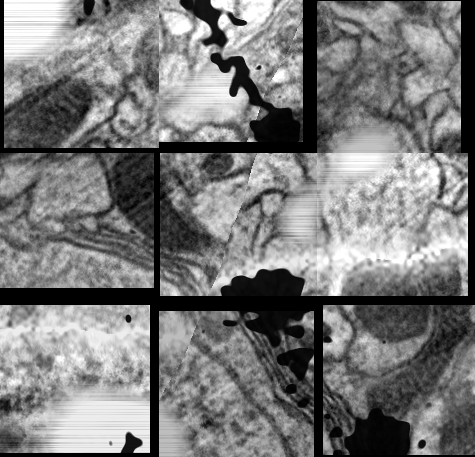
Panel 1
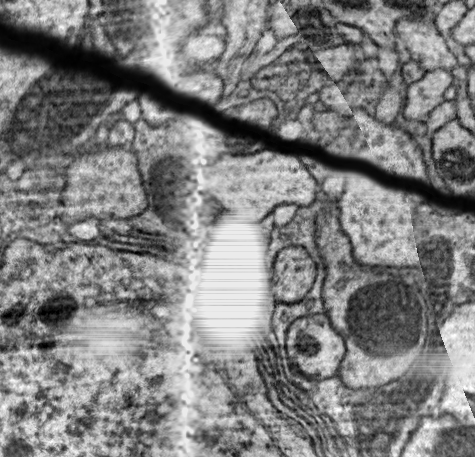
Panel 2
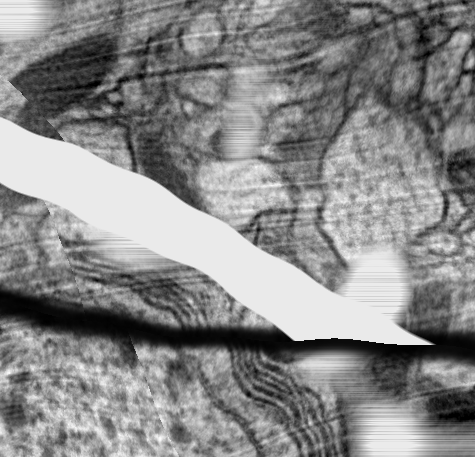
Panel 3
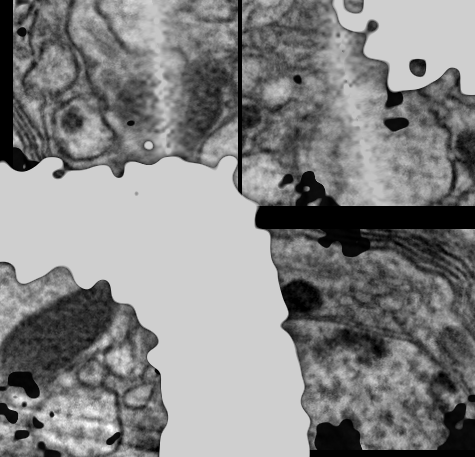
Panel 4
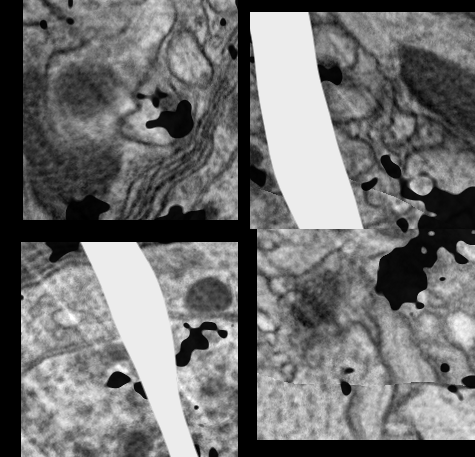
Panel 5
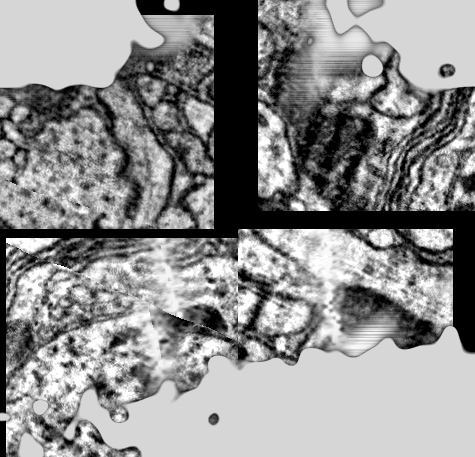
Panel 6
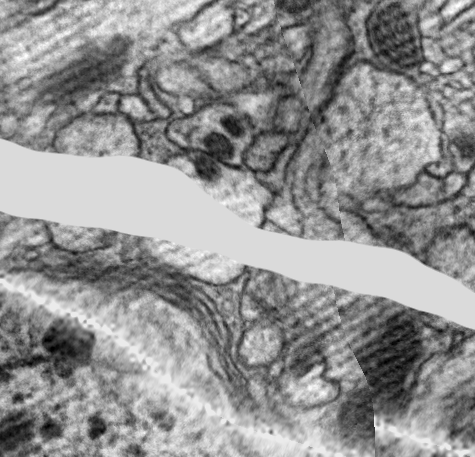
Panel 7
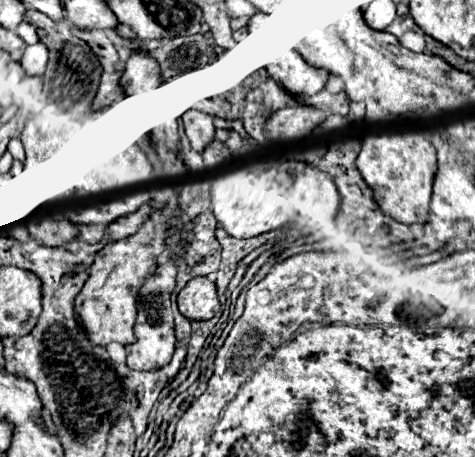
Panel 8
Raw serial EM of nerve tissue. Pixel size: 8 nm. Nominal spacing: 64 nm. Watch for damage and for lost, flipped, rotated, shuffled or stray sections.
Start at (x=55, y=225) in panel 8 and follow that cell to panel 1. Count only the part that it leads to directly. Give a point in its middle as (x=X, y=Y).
(x=442, y=226)

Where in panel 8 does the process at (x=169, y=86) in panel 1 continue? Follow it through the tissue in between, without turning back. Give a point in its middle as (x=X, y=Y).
(x=288, y=69)

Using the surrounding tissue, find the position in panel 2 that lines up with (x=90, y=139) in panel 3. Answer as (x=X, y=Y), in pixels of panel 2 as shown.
(x=102, y=172)

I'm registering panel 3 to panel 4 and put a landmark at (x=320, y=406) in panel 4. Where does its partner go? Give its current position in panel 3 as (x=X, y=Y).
(x=81, y=402)

